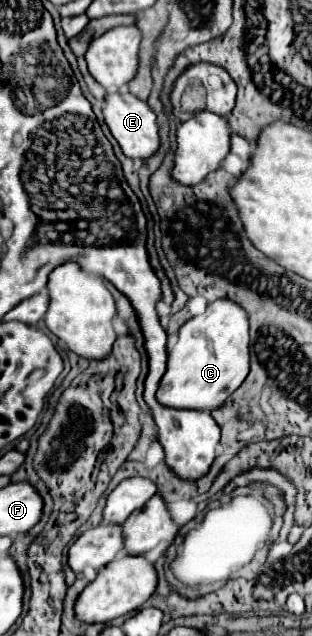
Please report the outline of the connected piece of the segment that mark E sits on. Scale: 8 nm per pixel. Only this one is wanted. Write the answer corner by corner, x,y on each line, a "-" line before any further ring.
128,85
108,91
106,89
106,107
104,107
104,119
110,127
114,139
120,143
122,151
130,159
148,159
160,149
160,127
156,113
150,109
146,101
140,101
129,92

